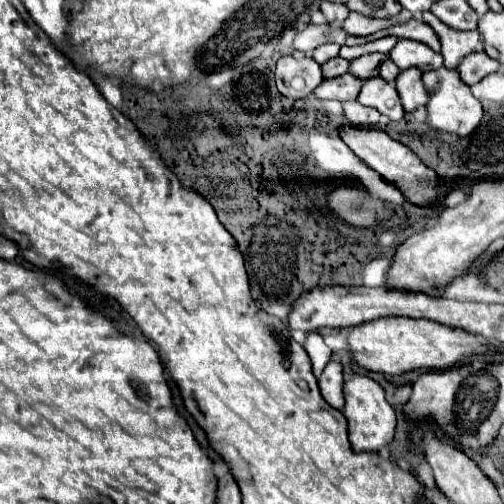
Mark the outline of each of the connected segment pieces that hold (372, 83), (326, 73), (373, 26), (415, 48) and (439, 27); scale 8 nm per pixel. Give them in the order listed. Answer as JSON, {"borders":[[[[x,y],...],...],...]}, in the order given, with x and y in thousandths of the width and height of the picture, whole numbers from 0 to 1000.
{"borders":[[[[744,151],[744,155],[732,155],[720,163],[720,175],[712,183],[712,194],[708,194],[720,210],[736,210],[736,214],[748,214],[756,226],[764,230],[776,230],[780,238],[792,238],[796,230],[780,230],[780,218],[796,214],[792,206],[792,187],[784,179],[780,167],[764,163],[760,155]]],[[[669,111],[669,115],[657,115],[645,127],[637,127],[637,139],[641,139],[641,155],[669,155],[692,139],[692,123]]],[[[696,24],[688,32],[688,40],[677,48],[677,56],[696,67],[696,71],[732,71],[764,52],[776,52],[776,48],[788,48],[792,36],[768,36],[768,40],[744,40],[744,36],[724,36],[708,24]]],[[[792,79],[788,91],[772,103],[772,115],[796,135],[831,135],[831,139],[867,139],[879,131],[875,107],[851,99],[839,83],[819,79]]],[[[839,24],[835,36],[871,71],[871,79],[875,79],[875,107],[883,115],[883,131],[887,135],[907,135],[907,123],[915,123],[915,115],[923,115],[923,107],[958,103],[954,67],[946,60],[938,60],[938,63],[899,60],[891,52],[883,52],[875,40],[867,40],[855,24]]]]}

